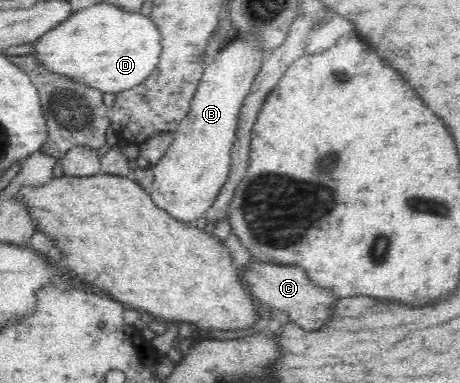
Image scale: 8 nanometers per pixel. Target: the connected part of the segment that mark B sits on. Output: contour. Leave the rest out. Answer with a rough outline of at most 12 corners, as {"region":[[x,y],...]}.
{"region":[[232,36],[154,166],[157,207],[194,223],[231,171],[267,53]]}

